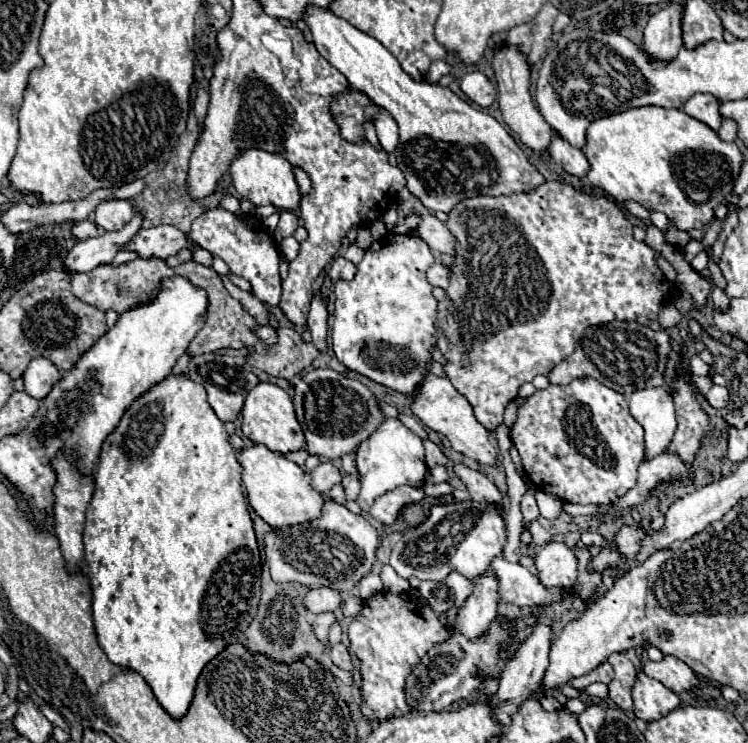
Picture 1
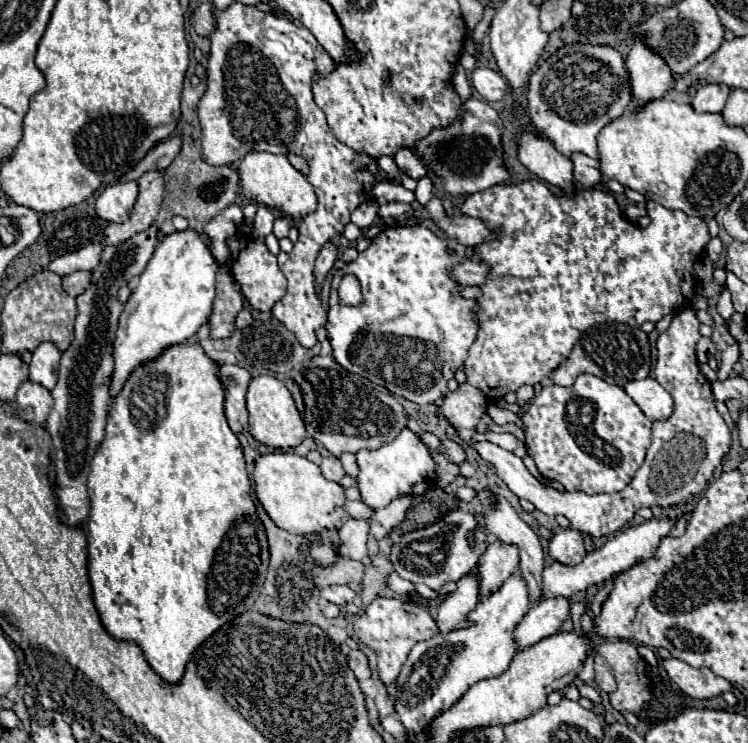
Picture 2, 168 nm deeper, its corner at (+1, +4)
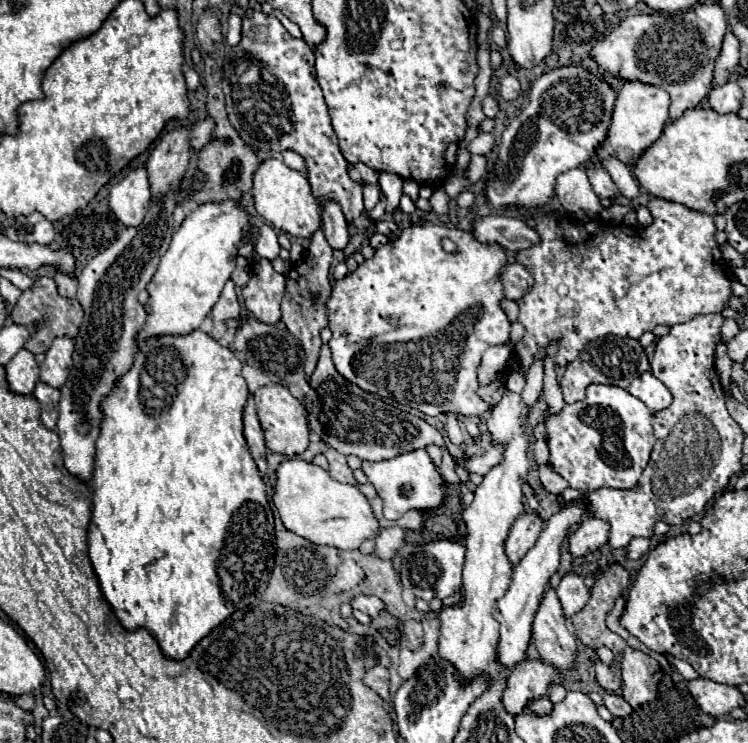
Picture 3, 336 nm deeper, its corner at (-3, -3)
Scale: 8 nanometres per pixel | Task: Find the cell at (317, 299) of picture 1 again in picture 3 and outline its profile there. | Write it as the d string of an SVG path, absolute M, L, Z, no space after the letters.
M324 200L320 204L320 216L322 216L322 230L328 240L328 244L334 250L342 250L348 244L348 222L344 220L340 204L336 200Z

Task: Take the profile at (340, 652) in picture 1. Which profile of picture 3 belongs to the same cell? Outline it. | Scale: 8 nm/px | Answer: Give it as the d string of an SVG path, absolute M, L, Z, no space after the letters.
M374 666L364 676L364 684L368 684L372 690L376 690L384 700L390 698L388 696L388 682L390 682L390 674L384 666Z

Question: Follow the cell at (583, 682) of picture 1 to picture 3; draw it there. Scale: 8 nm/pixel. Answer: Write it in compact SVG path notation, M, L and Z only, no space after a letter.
M596 662L596 680L598 684L606 690L606 692L614 692L614 694L620 694L620 686L622 686L622 680L620 676L604 662Z

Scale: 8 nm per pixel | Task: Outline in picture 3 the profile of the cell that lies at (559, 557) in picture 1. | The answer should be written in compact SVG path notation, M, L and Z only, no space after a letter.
M586 518L580 522L578 530L570 534L568 548L574 556L584 556L586 552L600 550L608 542L608 522L600 518Z

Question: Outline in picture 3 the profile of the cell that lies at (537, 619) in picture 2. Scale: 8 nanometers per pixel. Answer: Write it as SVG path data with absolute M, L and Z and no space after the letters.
M578 572L564 574L560 584L556 586L556 592L558 592L558 598L562 602L566 616L580 612L590 598L590 590L584 584L584 576L578 574Z

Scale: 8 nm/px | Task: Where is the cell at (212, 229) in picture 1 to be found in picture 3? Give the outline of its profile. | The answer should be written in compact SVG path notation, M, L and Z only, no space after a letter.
M268 260L254 266L248 286L242 290L246 308L264 324L276 324L280 320L280 302L284 296L286 278L278 274Z

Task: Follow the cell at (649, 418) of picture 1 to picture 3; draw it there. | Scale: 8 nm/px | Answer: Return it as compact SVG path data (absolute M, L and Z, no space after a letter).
M644 372L636 380L632 380L632 384L628 386L628 392L640 398L652 412L664 410L672 402L670 390L658 378L654 378L652 372Z

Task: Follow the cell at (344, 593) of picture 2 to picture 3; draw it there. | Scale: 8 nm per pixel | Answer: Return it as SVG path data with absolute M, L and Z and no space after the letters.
M360 594L360 596L356 596L352 600L352 608L358 608L358 610L370 614L372 618L378 618L380 612L386 608L386 604L380 598L376 598L376 596L364 596L364 594Z

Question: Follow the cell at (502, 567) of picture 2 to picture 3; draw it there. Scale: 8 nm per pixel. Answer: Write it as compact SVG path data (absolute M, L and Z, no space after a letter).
M526 512L512 524L506 540L506 554L512 564L518 564L524 558L524 554L536 544L542 528L544 520L538 512Z

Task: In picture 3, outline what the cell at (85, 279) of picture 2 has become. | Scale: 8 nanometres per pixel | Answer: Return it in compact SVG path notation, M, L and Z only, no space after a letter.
M56 272L54 280L56 280L60 296L64 296L64 298L74 298L76 296L76 288L78 288L78 280L76 278L68 278L66 274Z

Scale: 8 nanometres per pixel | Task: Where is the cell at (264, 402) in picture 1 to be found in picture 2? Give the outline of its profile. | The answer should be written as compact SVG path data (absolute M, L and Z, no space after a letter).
M260 375L260 377L252 379L252 383L248 385L246 407L248 407L248 415L250 415L248 431L258 443L274 447L274 449L292 449L292 447L298 447L306 439L304 421L294 405L294 399L292 399L290 391L286 389L286 385L282 381L278 381L276 377Z

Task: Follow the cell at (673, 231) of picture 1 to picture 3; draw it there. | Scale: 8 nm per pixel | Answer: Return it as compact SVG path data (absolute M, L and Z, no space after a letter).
M662 198L650 200L648 210L654 222L646 228L624 224L602 226L602 222L596 220L578 224L572 218L548 214L528 218L528 224L538 230L542 240L540 244L516 254L516 260L524 264L534 276L534 286L518 300L520 322L526 326L526 334L516 344L514 360L528 368L532 364L532 356L540 346L548 346L552 340L558 340L560 350L556 364L566 366L568 362L578 358L588 342L596 338L614 334L638 340L644 332L654 330L658 324L670 328L674 324L688 322L694 316L722 312L724 308L728 308L728 302L732 298L732 280L726 272L728 268L722 258L720 246L714 240L716 226L712 216Z

